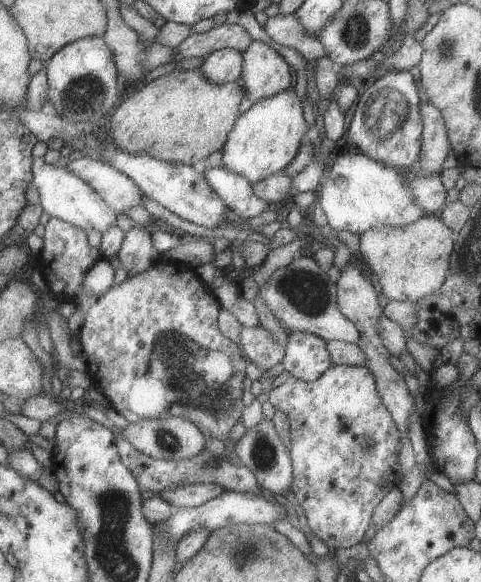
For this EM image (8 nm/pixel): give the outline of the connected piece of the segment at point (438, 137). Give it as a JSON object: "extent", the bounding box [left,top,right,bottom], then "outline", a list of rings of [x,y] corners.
{"extent":[419,99,451,173],"outline":[[[425,99],[419,106],[419,113],[423,126],[419,154],[420,170],[428,173],[442,173],[444,170],[442,164],[451,150],[445,120],[442,113]]]}

